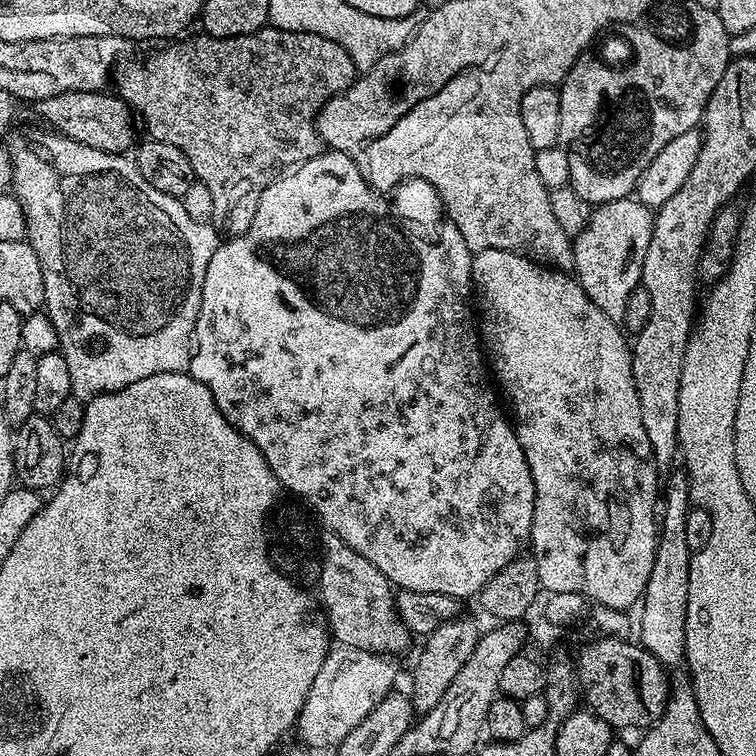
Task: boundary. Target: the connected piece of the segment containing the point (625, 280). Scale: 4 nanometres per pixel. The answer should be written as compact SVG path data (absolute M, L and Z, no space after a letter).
M624 196L614 202L595 205L590 222L572 241L574 279L580 289L606 314L606 318L623 321L626 314L626 298L641 287L642 262L646 262L646 250L650 246L650 234L656 225L653 209L632 196Z

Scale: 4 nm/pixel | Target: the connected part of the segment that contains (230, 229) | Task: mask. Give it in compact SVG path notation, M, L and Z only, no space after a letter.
M265 26L259 28L257 32L242 34L234 38L214 38L207 34L199 35L194 37L193 40L180 38L175 42L165 43L163 46L157 47L160 48L157 52L152 52L149 56L142 57L141 60L128 60L125 64L123 61L114 72L114 92L115 95L120 96L128 103L129 108L138 117L142 128L142 123L144 123L144 128L148 131L145 133L151 139L158 142L170 142L170 146L178 146L178 150L182 150L182 154L186 154L186 158L190 158L193 177L199 183L204 184L206 190L210 190L214 201L214 214L210 221L212 227L221 237L231 238L246 234L246 230L250 230L250 222L256 220L258 202L277 176L285 170L295 168L297 164L304 164L310 158L320 155L322 141L316 129L316 116L324 108L325 102L337 96L338 93L345 92L352 85L353 80L357 79L358 73L350 54L346 54L346 50L342 50L342 46L338 46L338 42L327 40L318 34L291 32L290 30Z

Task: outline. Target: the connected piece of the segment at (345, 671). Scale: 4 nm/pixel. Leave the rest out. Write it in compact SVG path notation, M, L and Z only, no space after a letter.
M350 646L329 647L318 674L314 674L314 686L310 686L310 694L306 694L306 702L294 725L295 731L300 731L299 743L312 750L328 748L331 744L332 747L339 746L342 738L346 738L346 734L350 734L350 730L354 730L354 726L358 726L358 722L362 722L362 718L366 718L366 714L370 714L370 710L374 710L374 706L378 706L378 702L382 702L382 698L386 698L386 694L397 687L396 663L393 657L380 656L377 652Z

